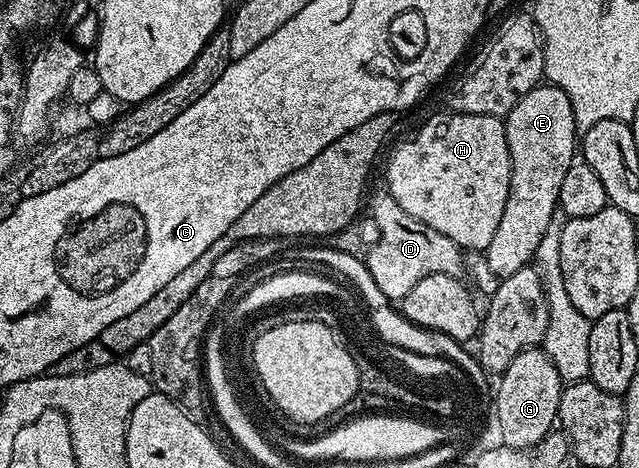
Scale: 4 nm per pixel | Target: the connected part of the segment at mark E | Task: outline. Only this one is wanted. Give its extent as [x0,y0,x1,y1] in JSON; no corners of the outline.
[485,84,577,280]

